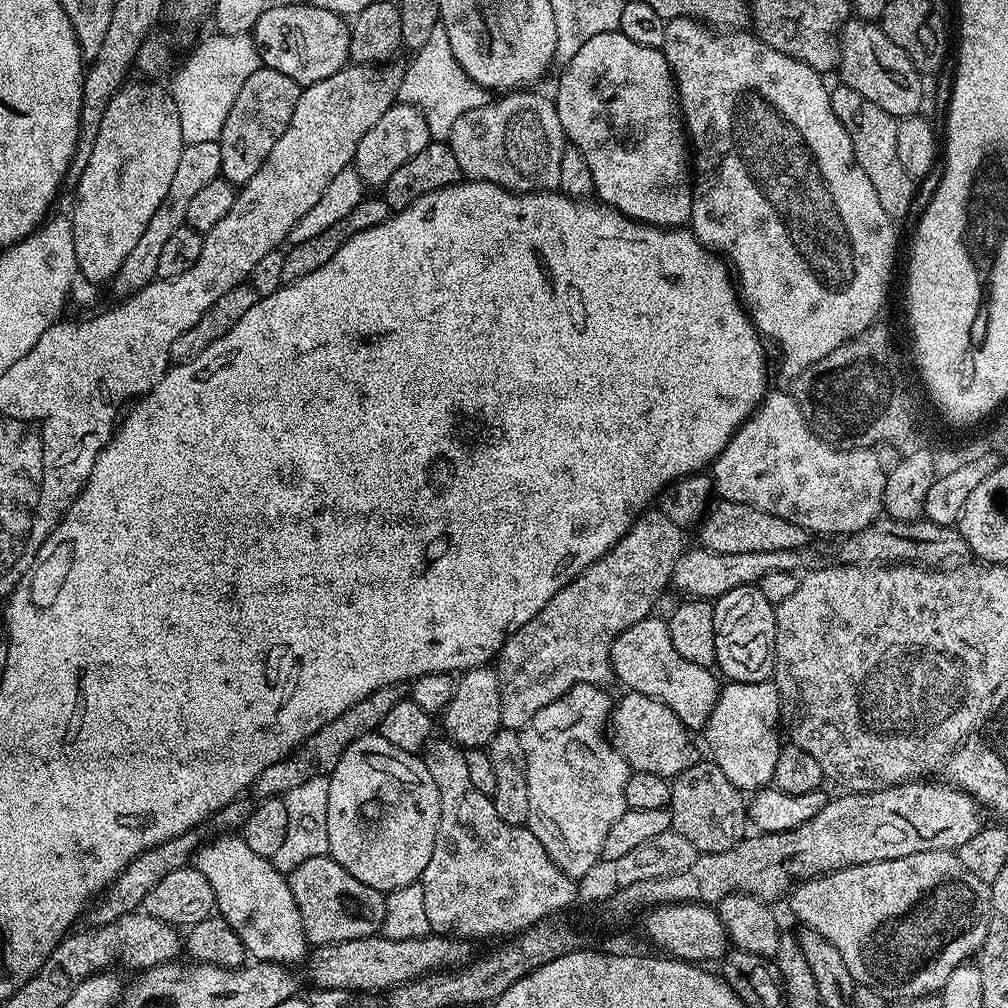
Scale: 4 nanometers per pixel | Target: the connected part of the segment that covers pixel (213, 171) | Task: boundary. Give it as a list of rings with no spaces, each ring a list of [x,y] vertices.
[[[219,140],[184,145],[182,158],[178,158],[178,170],[174,173],[173,180],[170,181],[170,190],[166,194],[166,198],[162,198],[158,210],[154,210],[154,218],[150,218],[146,231],[142,233],[142,238],[138,238],[134,250],[130,250],[126,262],[122,262],[118,274],[113,276],[110,281],[110,289],[112,288],[113,294],[120,296],[116,298],[127,298],[136,292],[141,292],[146,285],[157,279],[158,257],[162,255],[163,244],[169,240],[170,234],[174,234],[176,227],[184,223],[186,206],[190,206],[194,194],[198,194],[198,190],[202,190],[202,186],[206,186],[206,182],[214,182],[218,179],[221,160],[222,150]]]

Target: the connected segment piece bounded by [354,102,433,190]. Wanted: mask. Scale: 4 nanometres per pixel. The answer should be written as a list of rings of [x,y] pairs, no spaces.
[[[397,102],[386,110],[386,114],[382,114],[382,118],[378,118],[378,122],[374,122],[374,126],[370,126],[370,130],[366,130],[366,134],[362,134],[362,142],[358,142],[354,161],[355,170],[369,189],[383,189],[384,184],[390,182],[390,174],[394,174],[398,166],[410,162],[414,154],[426,150],[432,139],[426,118],[419,108]]]

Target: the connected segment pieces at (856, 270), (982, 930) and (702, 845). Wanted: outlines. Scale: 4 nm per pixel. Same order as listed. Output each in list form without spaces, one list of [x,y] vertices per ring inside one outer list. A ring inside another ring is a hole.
[[[679,16],[667,21],[666,42],[662,51],[672,68],[686,135],[694,153],[690,231],[705,248],[719,254],[731,265],[738,295],[756,331],[769,345],[772,343],[784,355],[780,368],[788,378],[800,376],[810,365],[818,362],[818,358],[826,358],[830,350],[842,346],[850,338],[862,334],[862,330],[877,323],[879,316],[876,315],[888,296],[892,259],[896,256],[897,225],[886,214],[886,210],[882,210],[882,202],[878,202],[878,193],[870,183],[870,178],[866,178],[862,166],[858,166],[850,146],[850,134],[846,134],[846,126],[842,126],[842,122],[834,114],[832,94],[829,85],[824,85],[825,77],[821,73],[806,66],[802,60],[774,50],[751,31],[713,30],[701,21],[691,20],[689,16]]]
[[[955,851],[919,852],[910,854],[906,858],[879,860],[873,864],[855,864],[849,868],[839,868],[836,872],[826,873],[825,876],[815,876],[812,880],[799,881],[791,889],[787,900],[789,906],[792,907],[793,914],[801,920],[799,923],[803,927],[812,928],[818,934],[822,934],[822,938],[826,938],[826,942],[830,942],[830,946],[834,946],[834,950],[838,950],[838,954],[842,954],[842,959],[846,962],[846,970],[850,970],[853,981],[874,990],[874,994],[878,994],[886,1002],[931,996],[944,989],[946,978],[950,978],[950,974],[954,974],[956,967],[969,963],[983,949],[992,917],[991,887],[983,884],[978,878],[974,878],[974,874],[970,874],[970,870],[966,870],[966,866],[962,866],[960,857]]]
[[[697,762],[671,781],[671,831],[682,834],[682,838],[686,838],[686,842],[690,842],[690,846],[694,846],[697,853],[700,854],[730,850],[730,846],[734,846],[739,840],[745,839],[746,836],[746,831],[744,832],[744,824],[746,828],[746,800],[741,789],[736,788],[734,782],[730,782],[730,778],[726,778],[726,774],[722,774],[722,770],[715,762],[707,763]]]

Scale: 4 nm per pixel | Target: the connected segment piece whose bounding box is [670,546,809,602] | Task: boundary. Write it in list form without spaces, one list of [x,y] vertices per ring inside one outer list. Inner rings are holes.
[[[695,546],[681,551],[672,570],[671,587],[684,592],[685,597],[699,598],[709,602],[717,596],[730,590],[738,590],[738,586],[756,586],[766,574],[774,570],[786,570],[799,573],[808,560],[808,552],[795,548],[794,550],[772,550],[770,552],[755,552],[754,554],[718,554],[703,546]]]

